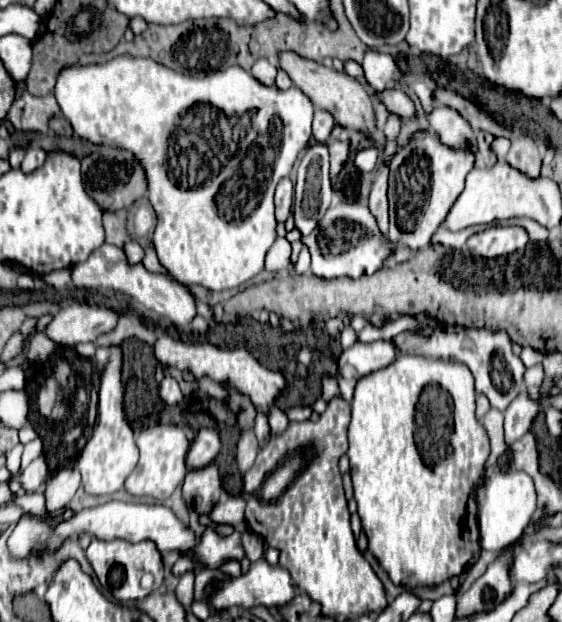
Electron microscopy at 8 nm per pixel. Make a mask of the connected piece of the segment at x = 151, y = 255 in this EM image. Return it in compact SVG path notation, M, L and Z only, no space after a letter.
M148 247L146 253L144 253L144 259L142 259L142 265L152 271L152 273L164 273L164 267L158 263L158 257L156 257L156 251L154 247Z

